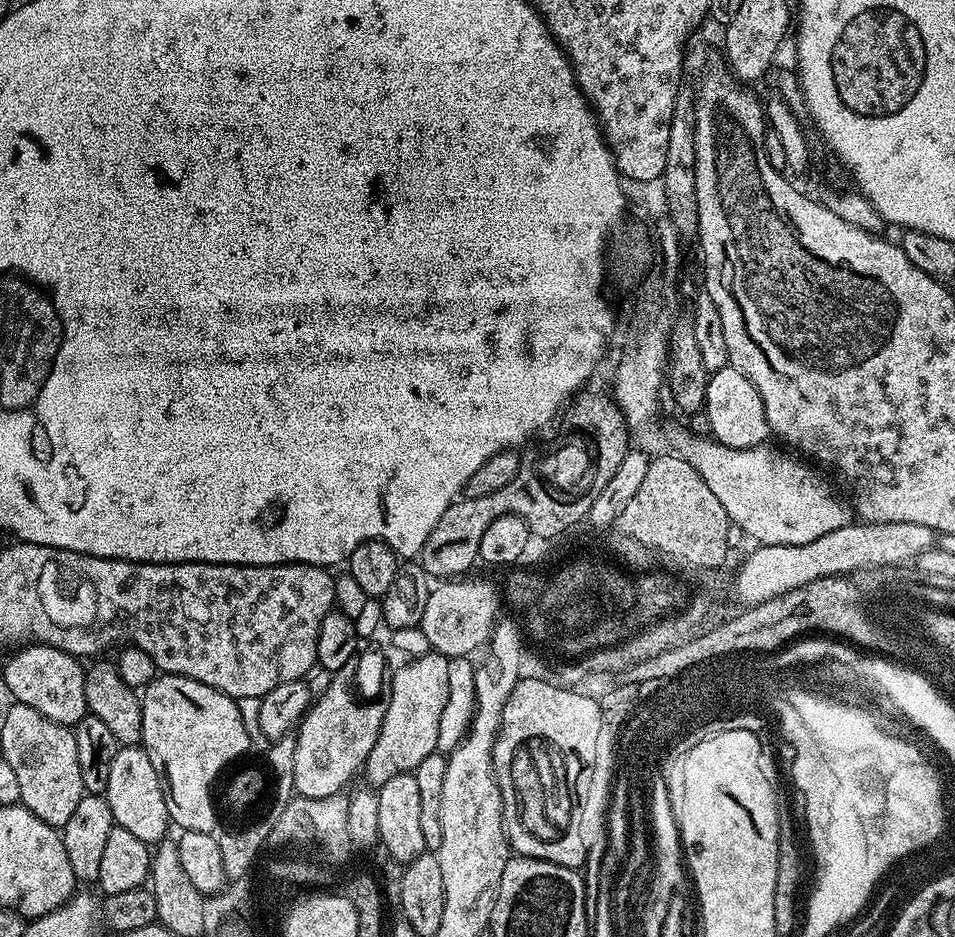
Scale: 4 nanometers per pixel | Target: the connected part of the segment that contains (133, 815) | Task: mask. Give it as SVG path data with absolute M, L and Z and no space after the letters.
M124 746L117 751L114 766L110 766L110 782L106 784L103 798L110 806L113 825L130 830L130 834L134 834L134 838L142 838L144 844L155 846L169 835L166 794L162 790L158 770L154 770L143 747Z

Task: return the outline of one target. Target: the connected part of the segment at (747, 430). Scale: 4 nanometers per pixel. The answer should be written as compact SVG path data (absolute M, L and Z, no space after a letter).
M727 366L708 376L708 385L705 390L703 410L710 414L711 437L719 444L725 444L731 448L754 448L765 443L769 439L768 419L762 398L746 378L736 368Z

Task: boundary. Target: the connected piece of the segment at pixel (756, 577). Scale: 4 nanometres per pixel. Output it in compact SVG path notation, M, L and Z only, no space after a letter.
M849 522L838 530L805 544L762 544L753 547L748 561L740 568L738 586L751 593L794 590L823 576L843 576L860 568L888 567L915 561L917 556L933 547L934 533L914 522Z

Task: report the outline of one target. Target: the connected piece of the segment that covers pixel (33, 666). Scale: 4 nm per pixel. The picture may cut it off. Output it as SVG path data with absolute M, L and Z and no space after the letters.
M37 643L21 647L13 656L16 657L4 668L4 684L12 691L11 699L15 703L31 706L38 714L50 718L50 722L65 726L75 726L83 716L89 715L84 685L86 668L77 657Z

